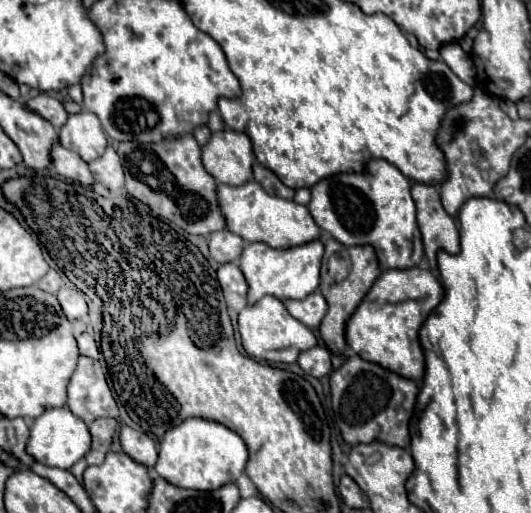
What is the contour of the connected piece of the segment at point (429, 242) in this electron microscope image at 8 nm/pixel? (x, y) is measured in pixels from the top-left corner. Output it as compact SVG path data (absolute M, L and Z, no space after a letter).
M413 182L411 194L417 204L417 224L423 236L425 256L435 270L439 250L449 254L459 252L459 228L455 220L445 212L439 190L435 186Z

